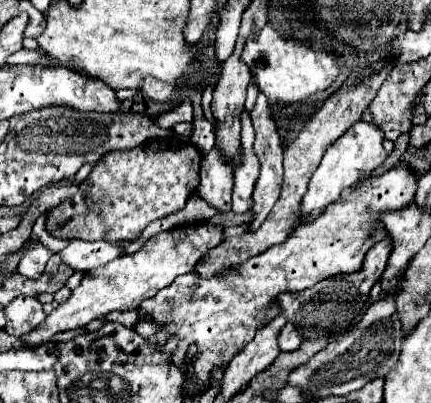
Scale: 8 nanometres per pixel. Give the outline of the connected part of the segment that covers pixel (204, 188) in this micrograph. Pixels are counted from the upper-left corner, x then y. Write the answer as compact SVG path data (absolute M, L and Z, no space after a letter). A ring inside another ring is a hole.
M212 148L200 168L200 196L220 212L230 210L230 196L232 196L232 182L234 182L234 168L230 162L220 158L220 152Z

